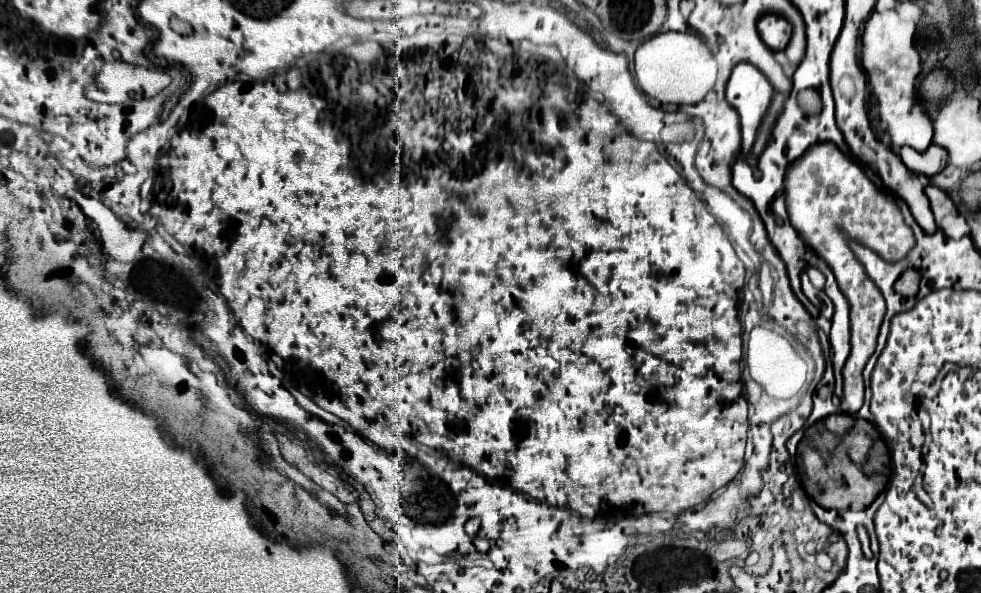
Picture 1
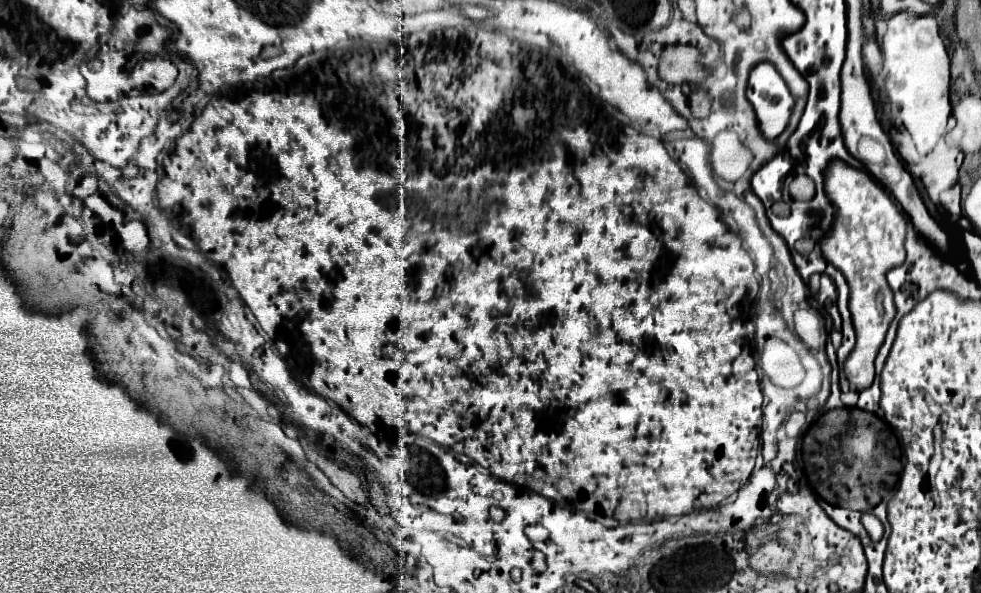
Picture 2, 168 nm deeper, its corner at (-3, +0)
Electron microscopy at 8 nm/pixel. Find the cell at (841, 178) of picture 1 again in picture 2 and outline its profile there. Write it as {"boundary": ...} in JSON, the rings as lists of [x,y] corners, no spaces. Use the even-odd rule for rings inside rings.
{"boundary":[[[840,159],[828,163],[824,173],[824,191],[836,213],[830,231],[820,241],[820,249],[826,261],[842,271],[850,287],[848,309],[856,329],[856,347],[844,363],[844,373],[850,381],[850,389],[860,393],[874,381],[874,359],[884,343],[888,325],[896,315],[892,291],[886,283],[886,271],[902,265],[906,259],[904,241],[908,221],[890,195],[868,173],[850,167]]]}

